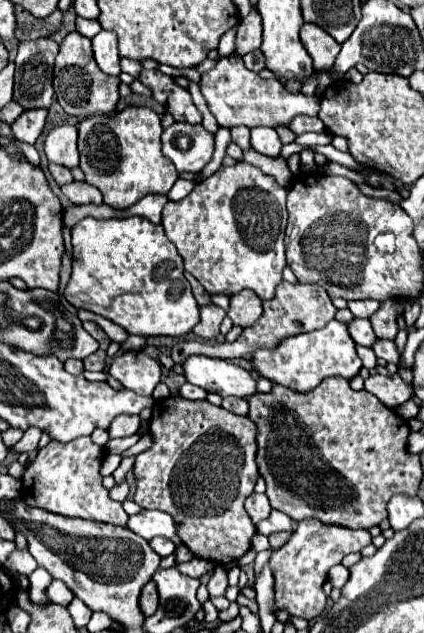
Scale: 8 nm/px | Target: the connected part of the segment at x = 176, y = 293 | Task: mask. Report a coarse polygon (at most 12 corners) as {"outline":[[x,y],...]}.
{"outline":[[161,226],[71,228],[65,298],[139,336],[183,336],[199,304]]}

